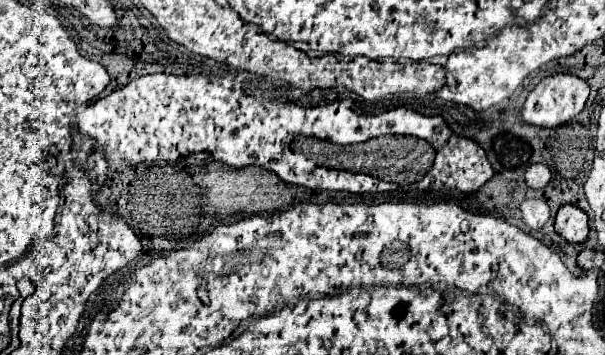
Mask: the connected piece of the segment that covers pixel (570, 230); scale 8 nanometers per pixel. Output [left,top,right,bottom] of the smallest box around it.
[554,205,588,243]

